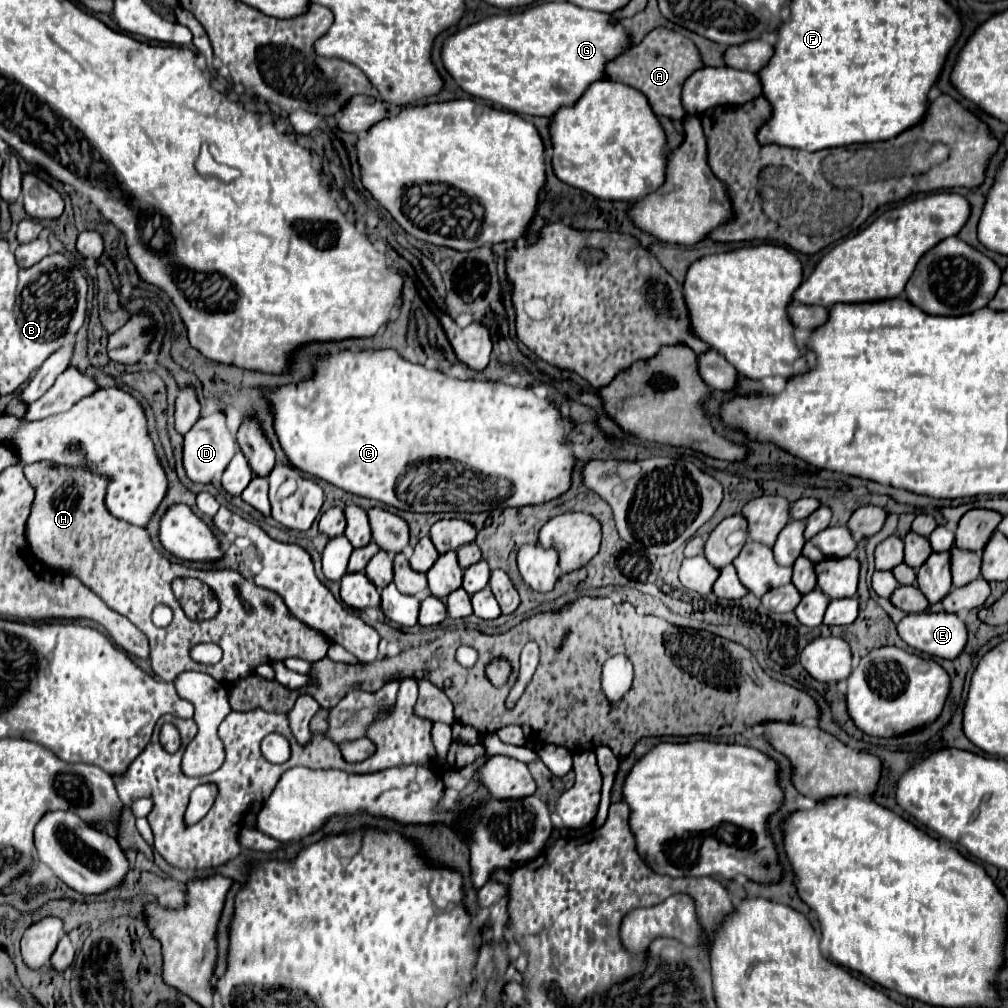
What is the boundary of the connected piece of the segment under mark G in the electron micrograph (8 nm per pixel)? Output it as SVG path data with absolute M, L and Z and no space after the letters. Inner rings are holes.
M538 2L528 6L524 12L492 16L456 32L444 44L442 62L456 84L468 94L516 114L552 118L562 106L576 104L580 94L588 90L588 84L604 80L606 64L616 60L630 46L632 42L628 28L622 24L622 20L614 20L610 14L586 10L570 2Z

